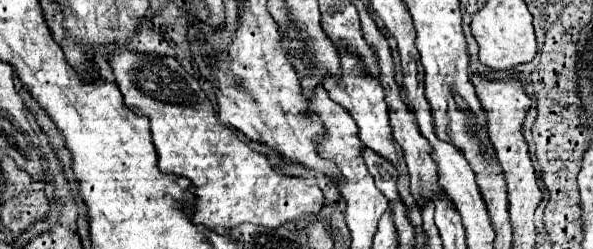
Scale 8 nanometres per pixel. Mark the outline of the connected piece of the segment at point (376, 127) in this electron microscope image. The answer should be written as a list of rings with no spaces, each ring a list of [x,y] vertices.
[[[341,53],[341,69],[343,69],[343,77],[341,77],[341,83],[337,83],[333,77],[327,77],[323,87],[325,91],[329,91],[329,97],[335,101],[335,103],[341,103],[341,107],[345,107],[345,111],[349,111],[349,115],[353,117],[353,121],[357,123],[359,127],[359,139],[371,149],[371,151],[377,151],[377,155],[389,159],[395,169],[399,171],[401,179],[407,175],[407,165],[403,161],[403,151],[399,147],[399,143],[393,139],[393,133],[391,133],[391,127],[389,127],[389,113],[387,113],[387,105],[385,105],[385,91],[381,87],[381,83],[377,83],[377,79],[373,77],[367,77],[363,71],[361,71],[361,61],[359,57],[355,55],[349,55],[349,53]]]

